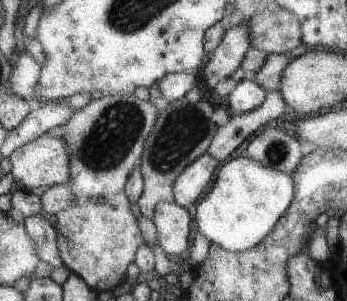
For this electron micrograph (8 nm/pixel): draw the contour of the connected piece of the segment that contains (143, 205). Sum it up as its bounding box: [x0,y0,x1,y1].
[138,97,216,221]

